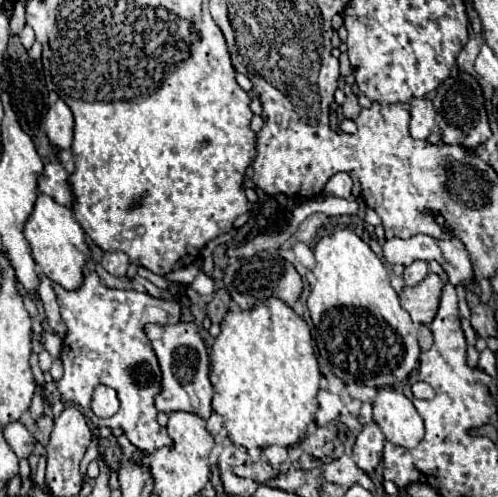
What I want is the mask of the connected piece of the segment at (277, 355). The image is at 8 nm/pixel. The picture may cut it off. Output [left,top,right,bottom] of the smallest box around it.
[212,297,322,449]

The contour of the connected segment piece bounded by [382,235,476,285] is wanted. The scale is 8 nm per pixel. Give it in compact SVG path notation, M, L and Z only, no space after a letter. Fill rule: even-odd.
M414 235L410 239L386 239L382 243L384 259L390 265L410 265L412 261L438 261L448 273L452 285L462 285L466 281L476 283L474 267L470 263L466 247L456 239L434 239L428 235Z

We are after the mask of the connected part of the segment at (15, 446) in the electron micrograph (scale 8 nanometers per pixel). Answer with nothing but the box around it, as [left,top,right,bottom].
[4,421,34,457]

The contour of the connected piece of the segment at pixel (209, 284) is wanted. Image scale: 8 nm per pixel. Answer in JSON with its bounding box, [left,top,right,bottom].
[190,271,215,295]

